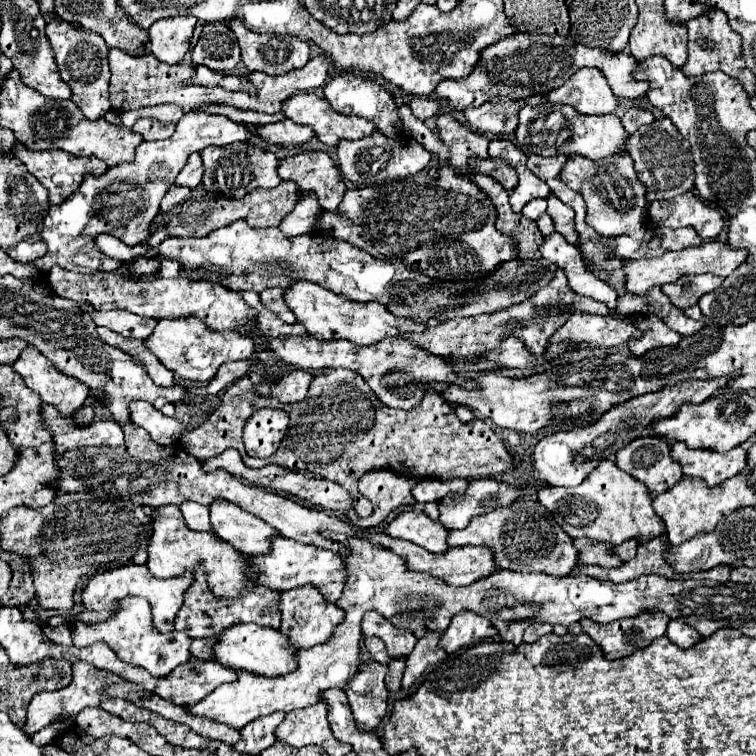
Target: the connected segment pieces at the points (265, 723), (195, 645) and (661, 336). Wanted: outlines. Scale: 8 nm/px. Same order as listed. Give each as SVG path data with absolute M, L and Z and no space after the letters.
M271 713L263 719L255 719L255 723L247 723L241 729L241 743L235 745L237 751L259 755L263 749L275 743L275 729L283 723L285 713Z
M195 639L191 643L191 653L197 657L197 659L211 659L211 647L213 647L215 639Z
M635 315L637 327L643 331L637 343L629 343L629 349L633 355L643 355L645 351L651 351L655 347L671 347L681 341L681 335L677 331L671 331L657 315Z

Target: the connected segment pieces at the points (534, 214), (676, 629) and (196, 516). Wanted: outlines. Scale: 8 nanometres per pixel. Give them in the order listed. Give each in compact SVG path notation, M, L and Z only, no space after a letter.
M537 198L531 200L529 203L527 203L523 210L522 214L529 219L537 220L543 213L545 213L545 209L547 209L547 203L545 203L545 199L543 198Z
M671 621L669 627L667 627L667 633L665 633L675 645L679 645L681 649L689 649L693 647L697 641L701 641L701 635L691 629L691 625L683 623L683 621Z
M187 501L187 503L181 503L181 513L185 517L187 527L191 527L195 531L211 531L209 509L207 507L203 507L199 503L193 503L193 501Z

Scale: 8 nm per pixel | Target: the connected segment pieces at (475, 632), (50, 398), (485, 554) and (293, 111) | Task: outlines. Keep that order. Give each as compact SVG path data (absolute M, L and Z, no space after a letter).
M461 611L451 619L449 629L441 635L439 647L443 647L447 653L455 653L457 649L473 647L483 639L493 637L495 633L497 629L485 617L471 611Z
M29 345L23 349L23 355L19 355L11 367L23 377L29 389L41 395L43 403L59 407L63 415L73 415L89 395L89 387L85 383L55 371L53 363L49 363L37 347Z
M397 539L397 545L393 545L393 551L399 557L403 557L407 569L419 571L419 573L431 573L431 575L443 579L449 585L469 585L475 579L481 579L481 577L485 577L485 575L489 575L489 573L493 573L497 569L497 565L493 563L489 547L451 547L447 553L439 555L439 553L423 551L421 547L417 547L417 545L409 543L409 541Z
M299 91L283 101L281 111L295 123L313 127L315 135L329 147L337 147L341 139L361 139L375 131L373 123L361 117L341 115L331 109L325 99Z

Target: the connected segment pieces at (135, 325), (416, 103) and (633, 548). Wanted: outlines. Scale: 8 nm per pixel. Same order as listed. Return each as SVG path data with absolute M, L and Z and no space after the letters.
M81 303L81 309L91 313L93 321L101 327L109 327L111 331L119 331L121 335L125 337L137 337L137 339L147 339L157 321L155 319L147 319L147 317L141 317L141 315L135 315L135 313L129 313L129 311L95 311L93 307L87 307L87 303Z
M413 97L411 103L409 103L409 107L411 107L411 111L413 111L421 121L433 117L433 115L439 111L439 103L437 103L435 99L431 99L431 97Z
M629 539L627 543L621 543L619 547L611 547L611 551L615 551L615 555L619 555L619 559L629 561L629 559L633 559L637 555L637 547L639 547L639 541Z

